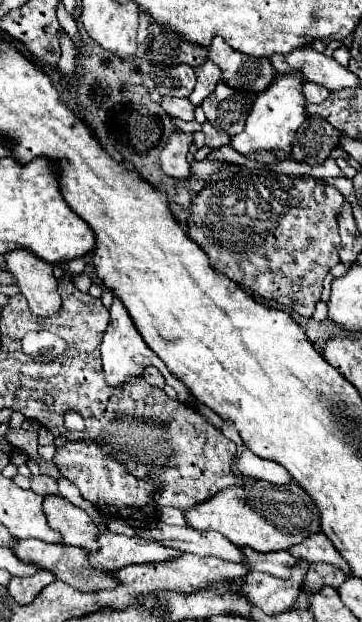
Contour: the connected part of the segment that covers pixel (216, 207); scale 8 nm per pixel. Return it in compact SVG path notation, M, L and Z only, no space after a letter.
M250 170L208 184L192 202L188 236L208 254L210 264L228 276L230 280L242 284L252 294L276 300L282 306L298 312L304 318L314 314L314 306L322 294L322 280L336 266L338 260L338 212L344 204L344 196L334 188L326 186L322 180L312 176L286 176L274 174L270 170Z

